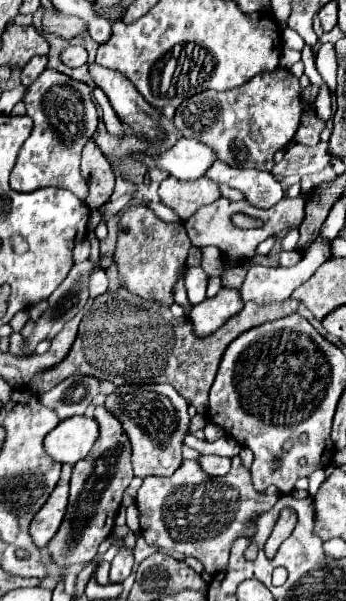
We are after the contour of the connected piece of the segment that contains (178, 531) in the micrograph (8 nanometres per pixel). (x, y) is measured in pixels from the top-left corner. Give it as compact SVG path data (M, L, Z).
M233 457L231 471L223 477L211 477L199 469L197 461L183 461L183 465L171 477L145 477L137 493L137 507L141 513L141 535L157 549L177 551L185 557L195 557L203 563L205 573L215 575L227 567L231 543L241 535L253 535L249 521L263 511L269 511L279 499L277 489L269 487L265 493L257 493L251 485L251 473L243 467L239 457Z

